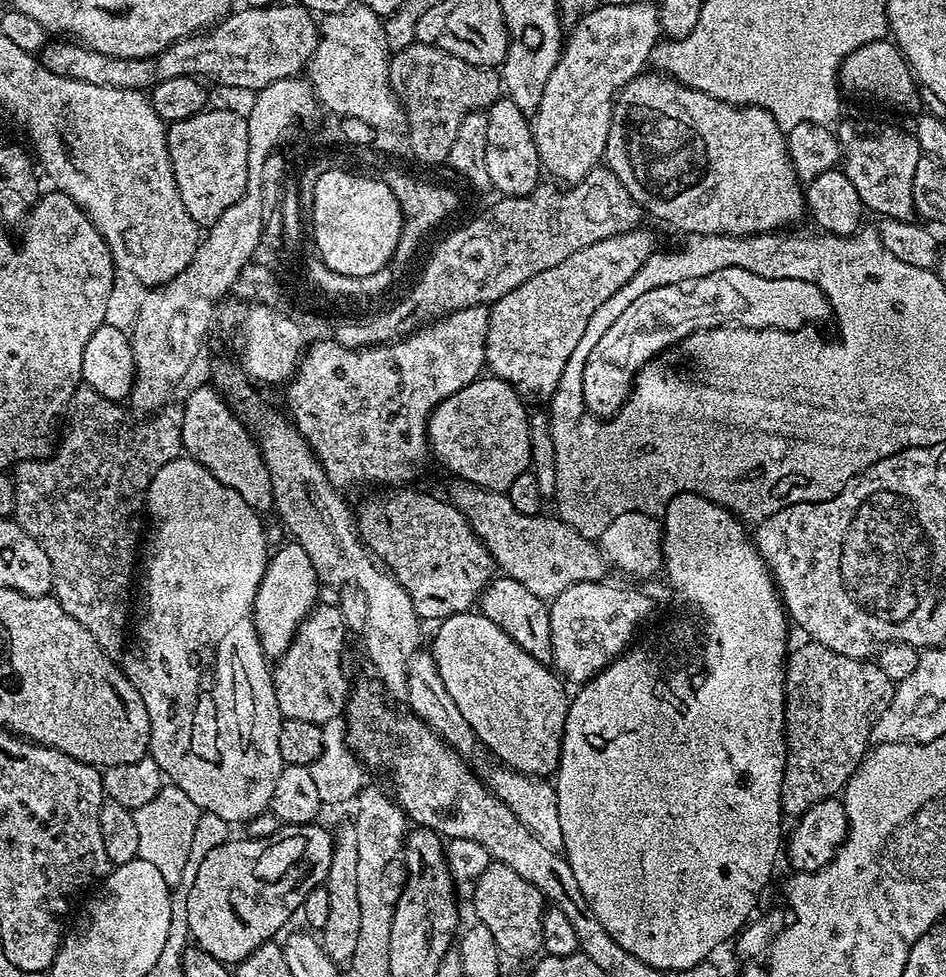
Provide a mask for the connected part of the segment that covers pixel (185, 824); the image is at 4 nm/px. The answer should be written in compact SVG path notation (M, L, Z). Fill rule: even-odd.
M166 784L155 798L133 811L138 829L138 858L153 863L171 888L183 883L188 864L190 868L194 833L201 811L184 790L173 784Z

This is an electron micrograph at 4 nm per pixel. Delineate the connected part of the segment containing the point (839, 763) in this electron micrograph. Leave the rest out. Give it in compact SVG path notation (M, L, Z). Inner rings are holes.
M803 642L791 649L784 665L784 738L788 742L786 766L780 787L780 811L798 818L818 802L833 799L847 784L870 748L872 727L880 712L890 706L894 682L882 674L879 663L834 654L826 646Z

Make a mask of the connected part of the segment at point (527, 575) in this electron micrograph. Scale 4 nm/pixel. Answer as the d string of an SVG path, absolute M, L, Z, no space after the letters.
M461 480L454 483L446 493L448 502L455 506L467 518L476 536L487 546L491 553L493 563L501 573L524 584L528 590L545 600L551 600L569 586L582 581L603 581L607 576L609 561L603 549L593 540L578 534L564 520L552 514L526 515L515 510L511 505L507 493L487 491L474 484Z

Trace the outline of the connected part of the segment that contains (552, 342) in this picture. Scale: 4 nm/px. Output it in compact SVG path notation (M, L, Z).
M641 226L626 234L614 234L614 238L602 238L602 242L582 246L582 250L574 250L574 254L558 262L558 266L550 266L550 270L542 270L542 274L534 274L534 278L522 282L522 286L510 290L510 294L498 298L488 313L484 355L487 371L506 381L521 398L551 401L554 390L558 390L562 370L566 370L566 362L570 362L570 354L574 354L574 346L578 346L594 310L618 294L618 290L622 290L622 286L650 259L657 247L655 238L646 228Z

